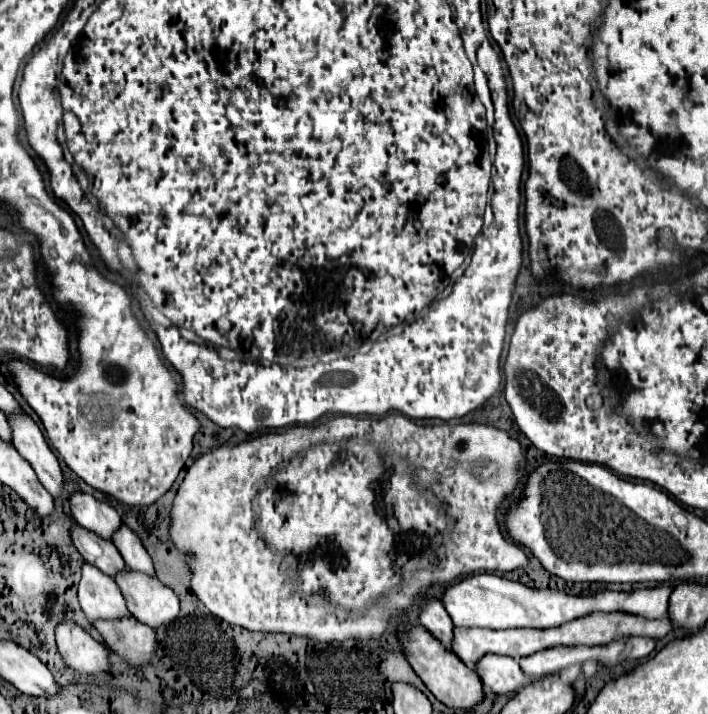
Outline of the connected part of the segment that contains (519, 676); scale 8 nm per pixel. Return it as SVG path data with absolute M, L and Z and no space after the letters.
M484 655L478 663L478 675L484 687L490 687L496 695L514 695L530 683L518 661L500 655Z

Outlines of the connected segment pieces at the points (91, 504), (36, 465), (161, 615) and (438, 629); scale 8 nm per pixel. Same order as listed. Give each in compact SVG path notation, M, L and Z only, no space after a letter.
M74 493L70 497L70 509L78 525L100 535L106 541L112 541L114 533L122 525L122 519L112 505L96 501L92 495L86 493Z
M8 415L8 419L12 423L12 445L32 465L40 483L54 497L54 501L60 501L64 485L62 469L40 427L28 415L24 415L24 419L12 419L12 415Z
M128 569L124 575L116 577L116 583L122 589L128 609L140 623L160 629L168 627L178 617L178 597L156 577Z
M430 599L420 611L420 625L432 633L448 651L452 651L454 639L454 625L450 615L446 613L444 605L438 599Z

